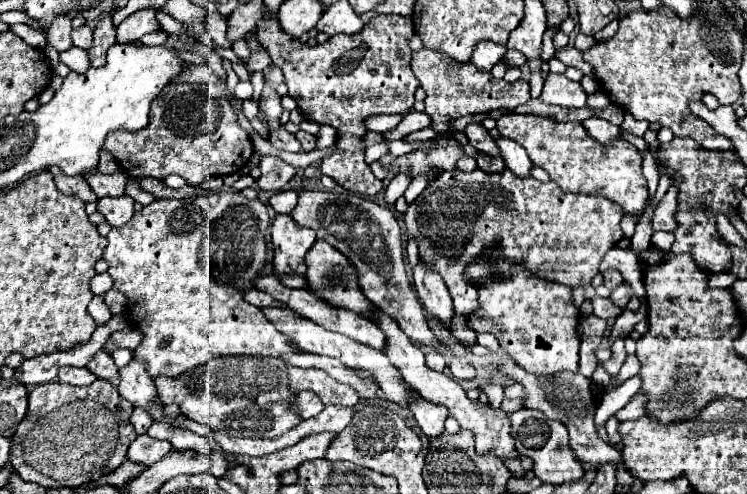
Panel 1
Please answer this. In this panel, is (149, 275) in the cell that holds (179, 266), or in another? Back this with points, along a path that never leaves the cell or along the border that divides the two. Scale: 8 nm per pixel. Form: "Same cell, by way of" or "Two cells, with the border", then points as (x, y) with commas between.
Same cell, by way of (164, 268)

